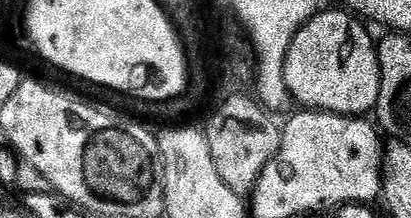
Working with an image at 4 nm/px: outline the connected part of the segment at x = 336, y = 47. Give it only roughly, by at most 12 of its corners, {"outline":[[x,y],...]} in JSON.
{"outline":[[365,24],[301,33],[285,64],[301,108],[375,112],[380,56]]}

